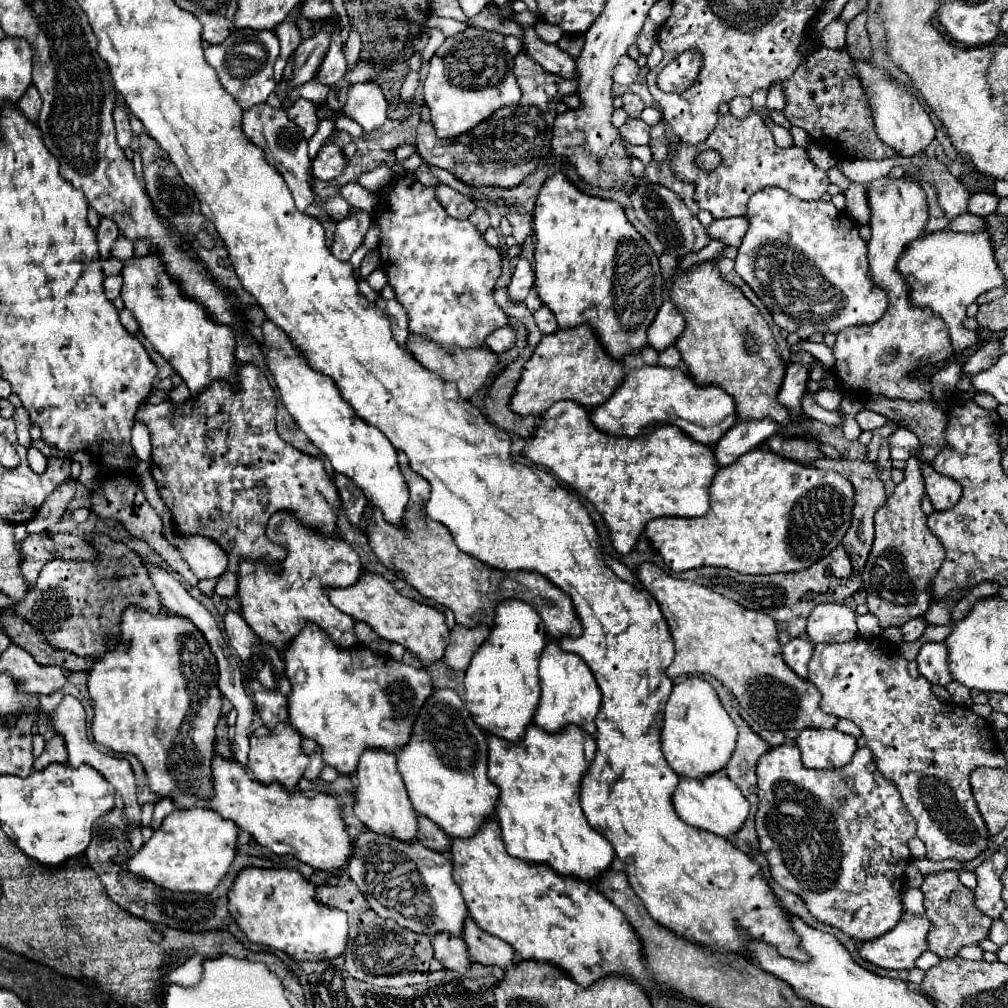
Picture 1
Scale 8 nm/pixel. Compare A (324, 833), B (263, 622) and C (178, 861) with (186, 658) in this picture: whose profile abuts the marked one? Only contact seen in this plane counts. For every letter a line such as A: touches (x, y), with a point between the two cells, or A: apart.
A: touches (212, 779)
B: apart
C: touches (185, 808)

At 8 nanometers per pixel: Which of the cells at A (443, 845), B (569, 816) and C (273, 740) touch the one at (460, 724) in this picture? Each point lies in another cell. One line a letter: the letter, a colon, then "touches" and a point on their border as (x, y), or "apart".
A: touches (436, 824)
B: touches (489, 776)
C: apart

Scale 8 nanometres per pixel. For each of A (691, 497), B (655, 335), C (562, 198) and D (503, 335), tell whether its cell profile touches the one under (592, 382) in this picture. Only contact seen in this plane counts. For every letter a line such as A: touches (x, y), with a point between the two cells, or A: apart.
A: touches (565, 400)
B: apart
C: touches (597, 339)
D: apart

